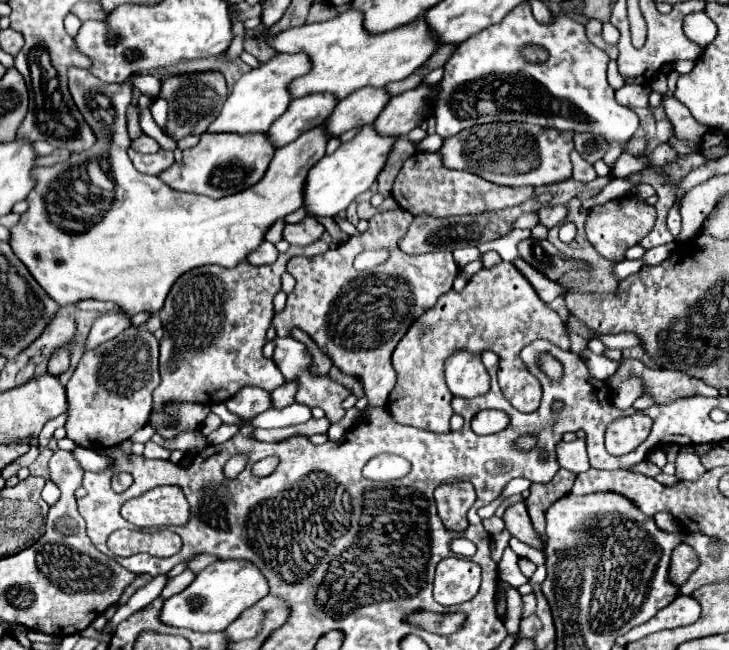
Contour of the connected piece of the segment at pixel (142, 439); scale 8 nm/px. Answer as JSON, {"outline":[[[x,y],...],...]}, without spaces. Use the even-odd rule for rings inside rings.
{"outline":[[[145,425],[143,428],[139,429],[135,434],[130,438],[133,443],[142,443],[145,444],[156,433],[156,431],[149,425]]]}

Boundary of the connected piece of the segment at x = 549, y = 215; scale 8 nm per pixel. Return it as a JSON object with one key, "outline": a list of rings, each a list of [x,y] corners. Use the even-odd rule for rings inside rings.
{"outline":[[[557,204],[557,206],[543,206],[539,210],[539,218],[541,218],[541,224],[545,224],[547,228],[553,228],[557,224],[563,224],[565,218],[569,214],[569,208],[565,204]]]}

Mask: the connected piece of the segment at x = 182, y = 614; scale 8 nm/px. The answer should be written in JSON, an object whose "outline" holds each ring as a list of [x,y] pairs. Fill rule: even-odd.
{"outline":[[[217,560],[211,566],[207,566],[203,572],[199,572],[195,582],[187,590],[165,600],[161,618],[165,620],[165,624],[177,628],[191,628],[197,632],[221,632],[233,620],[237,620],[243,610],[247,610],[267,594],[269,594],[267,578],[253,562]]]}

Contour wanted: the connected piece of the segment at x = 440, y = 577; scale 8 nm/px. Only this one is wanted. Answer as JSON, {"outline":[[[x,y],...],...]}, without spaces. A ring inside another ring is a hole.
{"outline":[[[445,558],[437,564],[433,598],[443,606],[457,606],[475,596],[481,584],[479,564],[467,558]]]}

